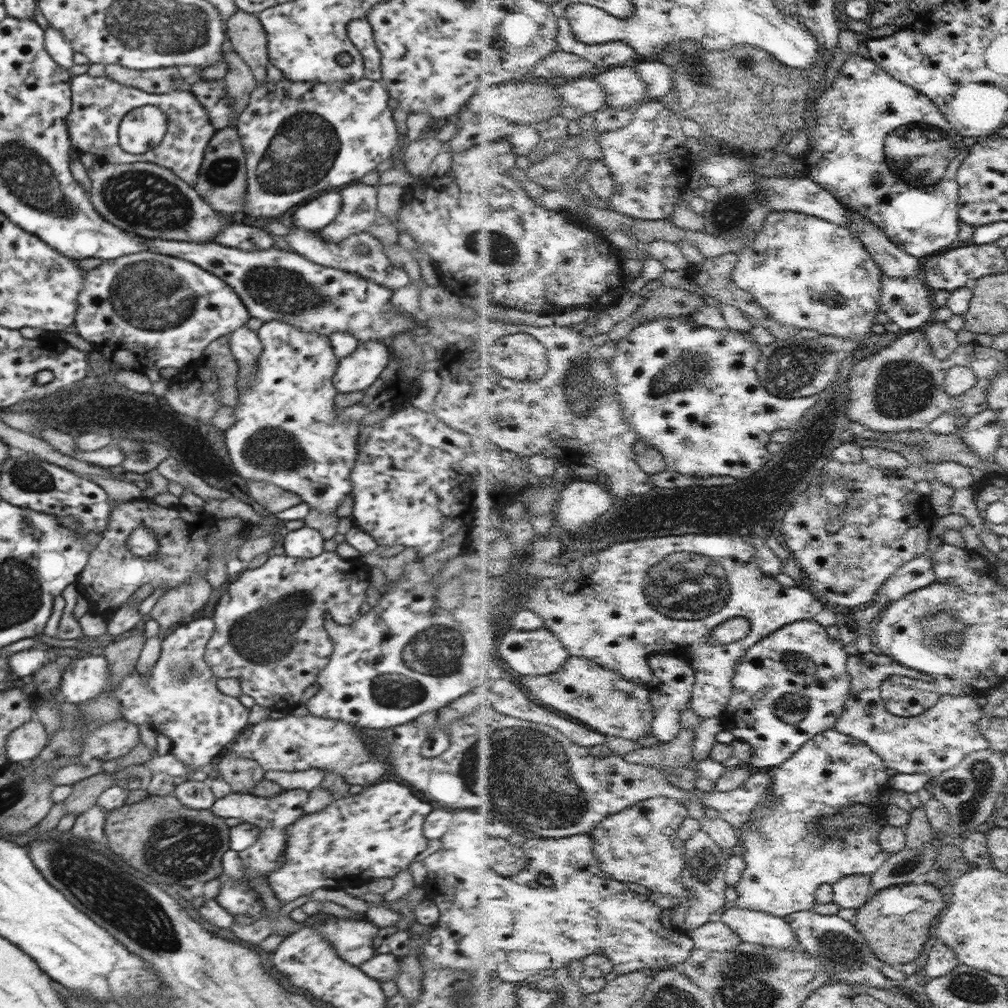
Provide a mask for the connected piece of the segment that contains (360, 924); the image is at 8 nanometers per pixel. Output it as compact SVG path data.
M338 918L318 921L313 928L327 938L342 960L359 967L375 955L373 942L379 927L364 919Z

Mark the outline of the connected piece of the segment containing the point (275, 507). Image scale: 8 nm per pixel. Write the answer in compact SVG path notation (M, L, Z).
M252 480L248 484L248 488L250 488L250 494L254 496L254 500L258 504L264 504L274 514L302 503L302 499L298 495L267 482Z

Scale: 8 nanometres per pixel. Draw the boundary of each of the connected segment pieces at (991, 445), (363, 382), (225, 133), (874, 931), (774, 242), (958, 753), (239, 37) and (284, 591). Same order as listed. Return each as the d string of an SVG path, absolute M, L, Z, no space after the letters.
M988 408L969 418L962 428L957 427L958 436L969 446L972 453L980 455L984 461L994 461L996 449L1005 432L1005 427L999 423L998 415Z
M369 340L359 343L357 349L339 361L332 382L338 392L369 390L391 361L386 341Z
M234 126L216 130L207 144L204 160L198 170L198 179L193 188L210 207L216 212L233 214L242 217L246 185L248 185L246 153L240 137Z
M932 883L894 885L876 891L855 918L855 924L870 942L882 960L890 964L908 964L922 956L924 942L928 940L932 920L944 908L944 896Z
M772 211L764 230L739 256L740 262L733 272L735 283L739 288L754 293L762 307L782 324L862 343L874 334L872 328L878 322L878 312L882 311L885 272L851 228L804 212Z
M860 652L851 656L849 670L853 674L854 688L846 703L846 716L842 716L835 730L866 741L881 753L892 772L926 774L934 779L945 770L954 768L967 754L989 748L987 738L979 728L982 714L975 697L946 695L927 712L906 718L897 716L887 708L882 686L890 676L895 675L934 683L930 675L908 668L885 653L878 656Z
M238 9L225 23L226 38L251 68L258 83L266 81L269 62L267 36L257 15Z
M324 551L322 554L310 558L286 555L270 556L262 566L254 570L247 569L244 573L241 573L236 581L229 584L227 592L220 598L212 618L215 622L215 629L208 641L205 653L205 662L210 666L210 672L217 679L236 678L240 682L242 693L252 696L258 706L265 706L266 708L298 707L302 696L304 696L304 691L316 682L318 674L326 668L333 652L334 644L332 644L331 636L325 629L325 623L332 619L338 625L348 625L358 619L361 616L359 608L366 599L366 591L370 584L369 567L358 557L342 559L336 551Z

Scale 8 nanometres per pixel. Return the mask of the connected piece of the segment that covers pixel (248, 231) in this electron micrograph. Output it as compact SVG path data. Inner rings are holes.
M240 219L228 227L224 227L224 229L214 237L212 243L252 252L273 248L270 233L260 230L260 228L254 228L254 225L244 226L244 223Z

